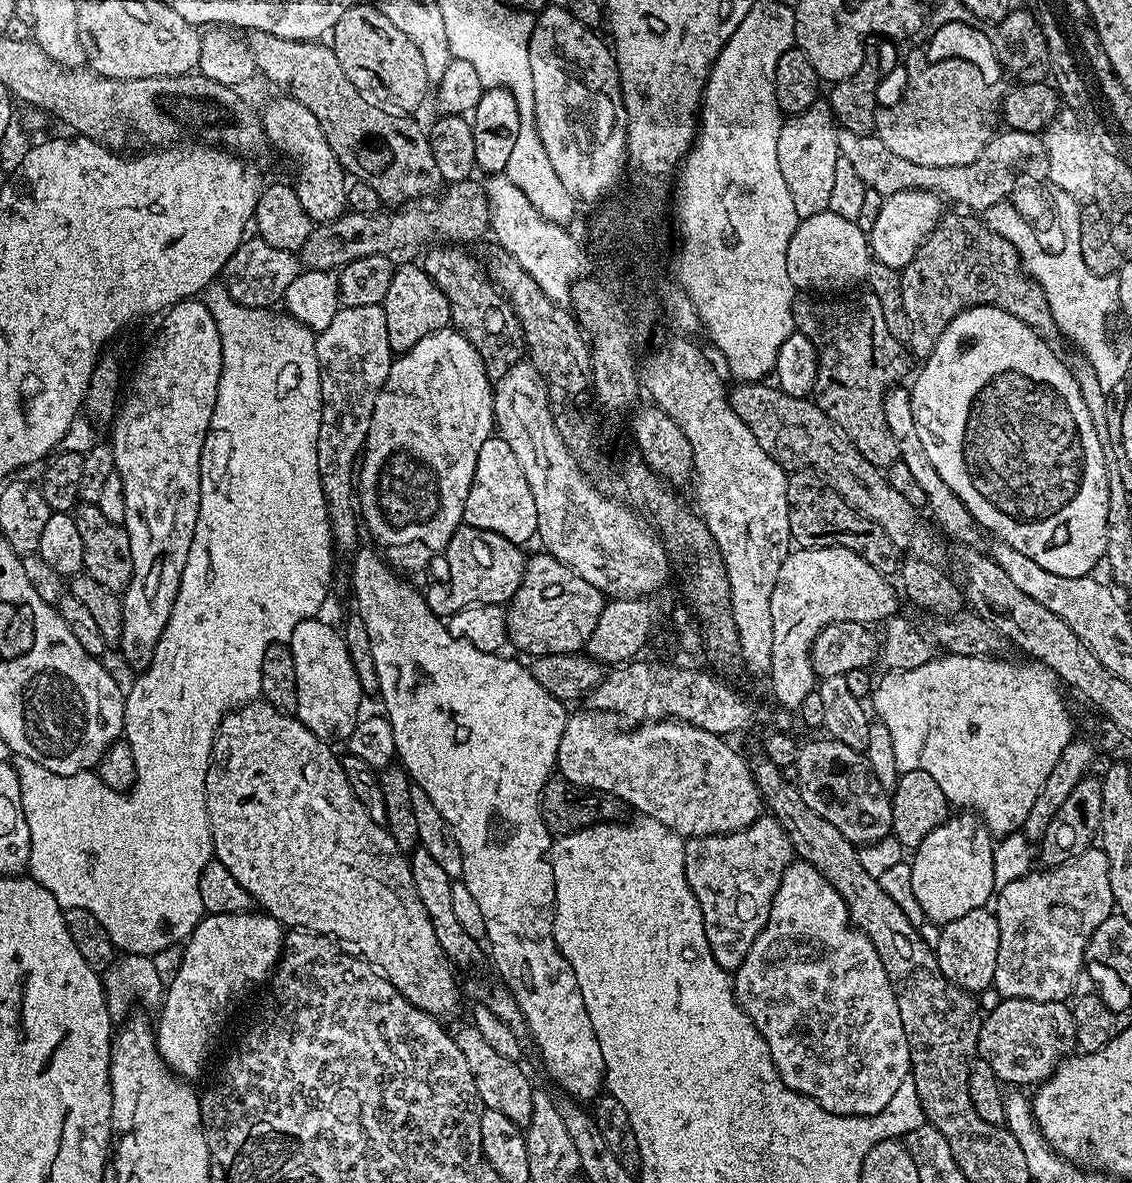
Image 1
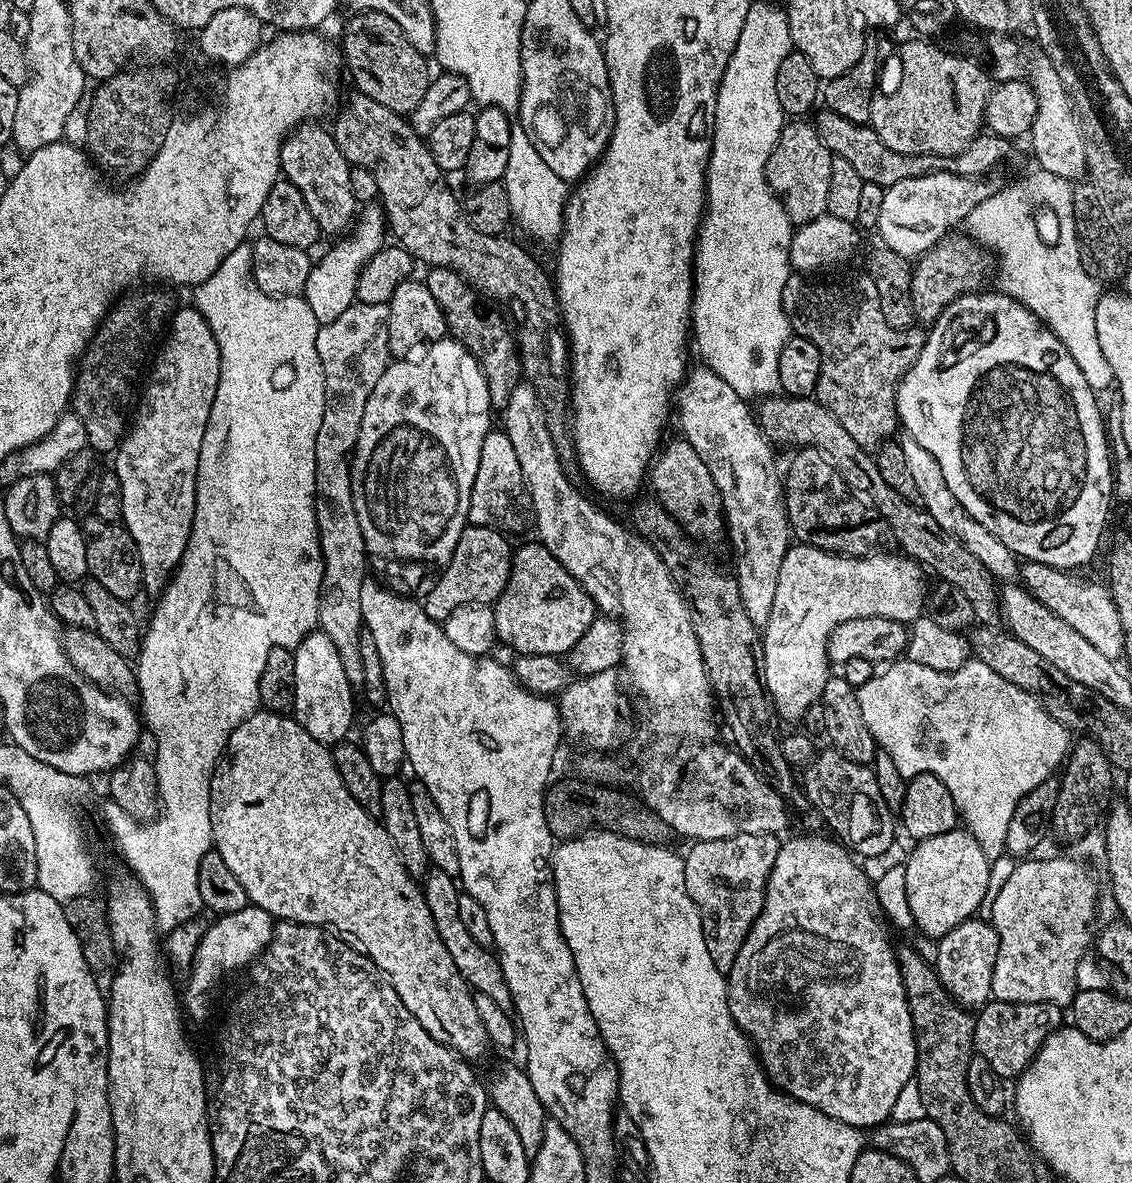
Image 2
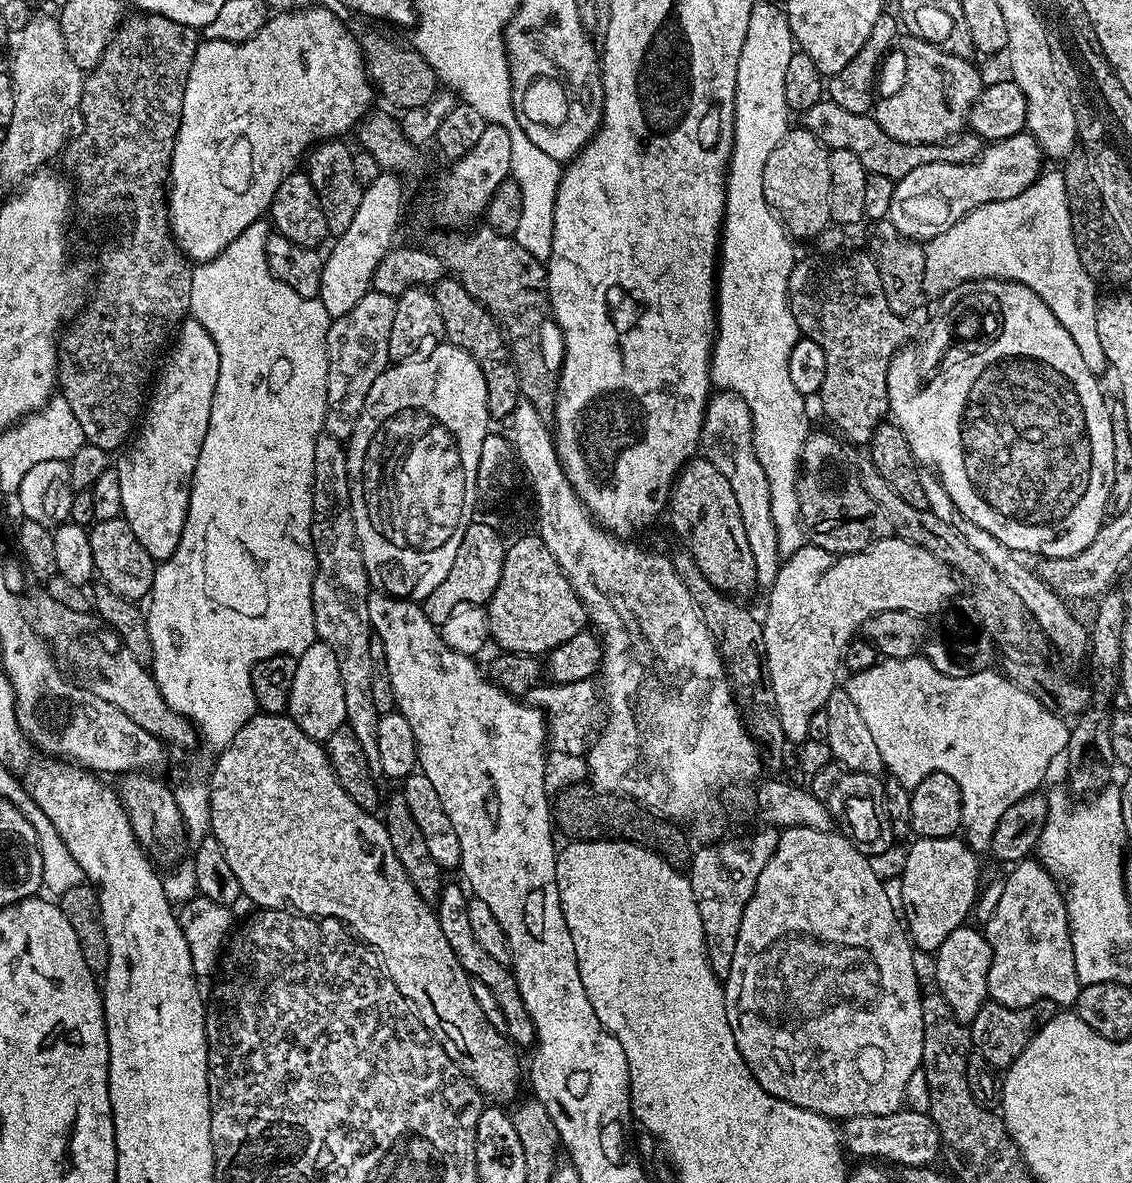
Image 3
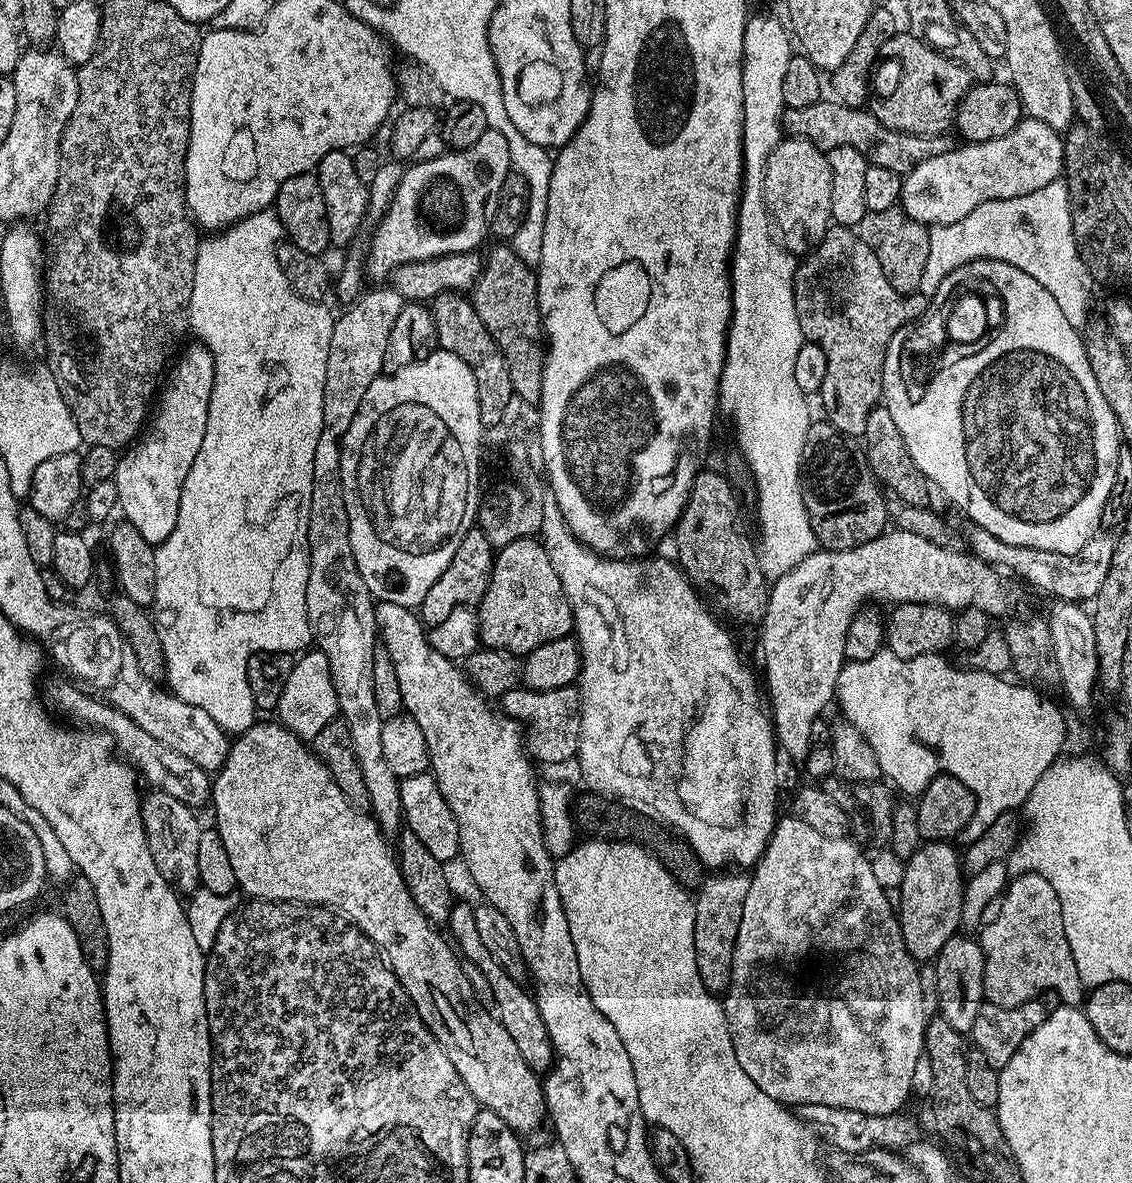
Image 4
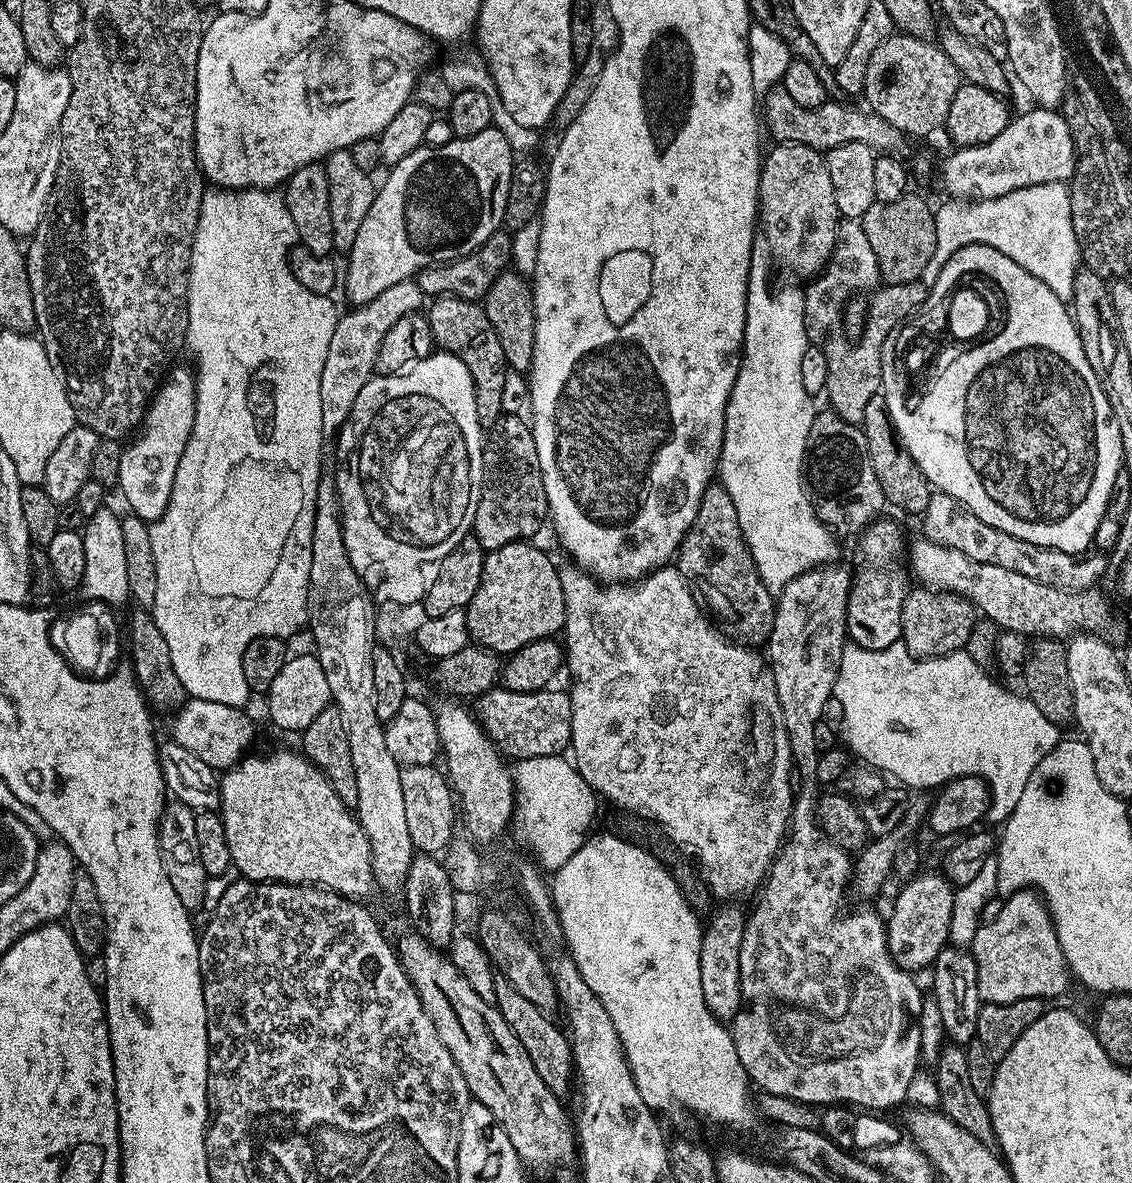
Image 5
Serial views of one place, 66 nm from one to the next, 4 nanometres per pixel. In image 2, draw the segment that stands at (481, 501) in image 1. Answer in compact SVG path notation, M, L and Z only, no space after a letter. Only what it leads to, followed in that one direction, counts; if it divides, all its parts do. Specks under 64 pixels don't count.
M489 430L482 442L482 454L478 462L478 474L474 474L474 490L470 494L469 524L495 528L512 524L520 512L520 499L525 499L526 481L522 466L518 466L518 454L510 438L503 430Z

